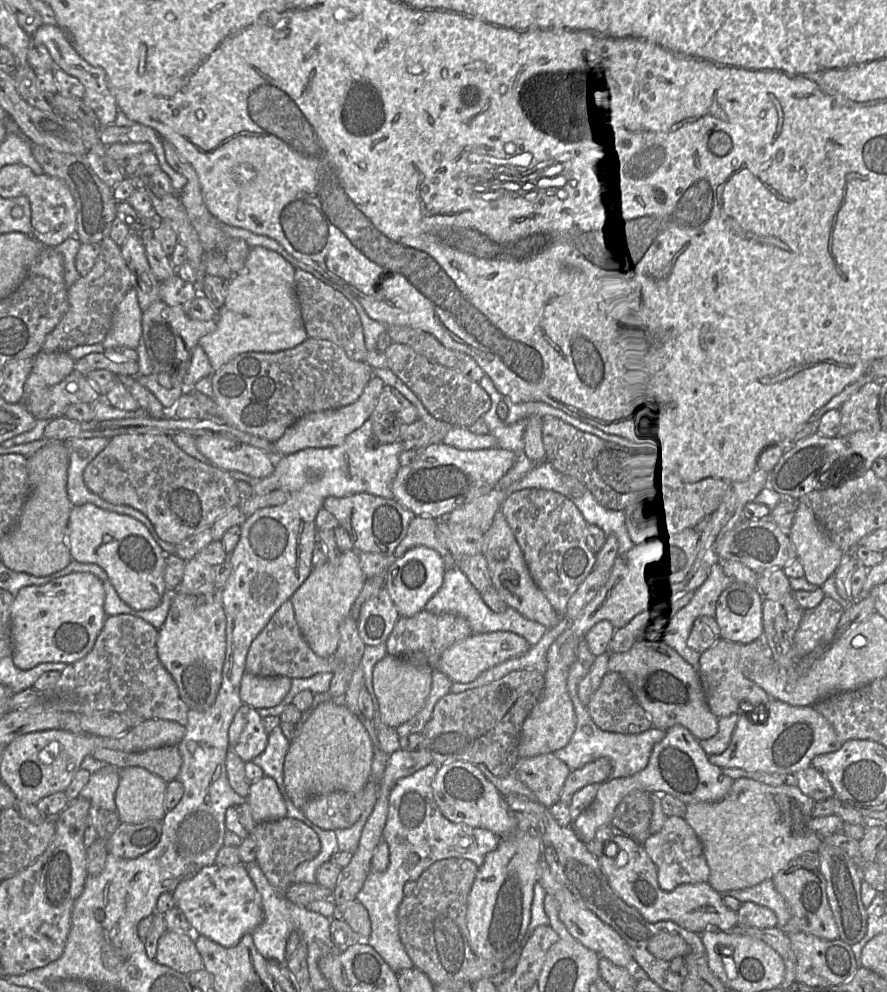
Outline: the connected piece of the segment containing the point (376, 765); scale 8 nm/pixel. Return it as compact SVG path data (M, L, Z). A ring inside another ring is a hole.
M381 749L373 757L371 772L367 784L359 792L335 791L319 795L309 799L302 812L308 820L323 830L336 831L346 829L354 825L360 818L362 812L368 805L375 805L378 789L387 766L390 755Z

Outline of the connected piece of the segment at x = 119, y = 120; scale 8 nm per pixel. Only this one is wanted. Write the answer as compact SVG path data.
M120 110L114 124L120 129L119 143L149 143L154 148L158 162L167 162L163 139L154 129L128 119Z

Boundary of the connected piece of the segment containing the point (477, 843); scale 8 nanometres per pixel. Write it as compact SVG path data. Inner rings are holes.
M435 763L429 764L414 774L400 779L391 790L388 815L382 836L389 846L389 865L384 872L371 870L361 890L357 894L357 901L367 909L371 921L371 934L365 943L372 946L396 973L403 969L414 967L401 941L398 926L398 908L405 897L405 884L409 881L417 881L426 869L435 862L443 859L465 858L471 860L478 867L481 867L486 855L497 848L501 839L490 830L471 827L464 823L454 823L442 814L434 800L432 790L432 782L438 768L439 766Z

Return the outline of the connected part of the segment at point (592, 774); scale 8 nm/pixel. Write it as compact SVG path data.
M598 758L582 768L571 771L562 789L559 802L570 805L573 795L589 784L601 784L609 779L613 765L608 758Z

